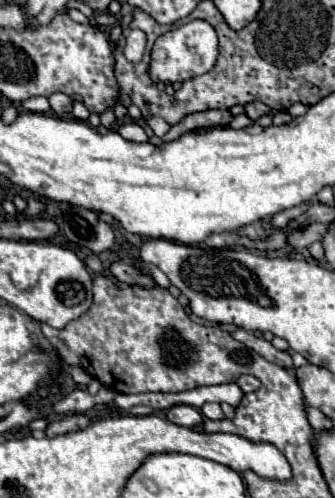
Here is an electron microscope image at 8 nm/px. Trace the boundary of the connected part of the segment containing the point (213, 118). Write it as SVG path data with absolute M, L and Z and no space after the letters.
M211 109L201 113L191 113L189 117L183 117L177 125L171 125L171 129L165 133L163 141L175 141L181 135L197 129L197 127L217 127L217 125L229 125L233 121L231 111L227 109Z

